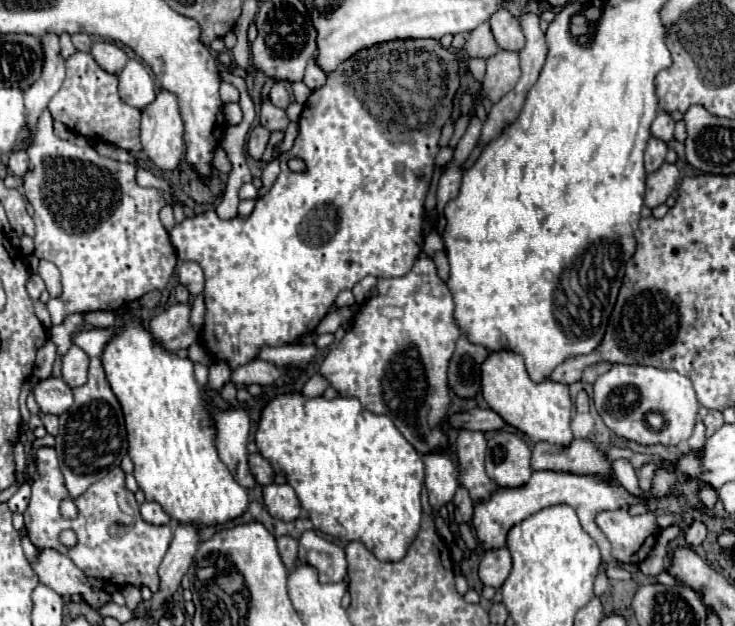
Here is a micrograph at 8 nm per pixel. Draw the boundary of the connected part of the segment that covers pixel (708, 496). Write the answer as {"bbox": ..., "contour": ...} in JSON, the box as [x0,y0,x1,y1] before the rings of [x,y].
{"bbox":[699,484,719,510],"contour":[[[703,484],[703,488],[699,490],[699,502],[707,508],[707,510],[711,510],[715,504],[717,504],[717,500],[719,500],[719,492],[711,486],[711,484]]]}

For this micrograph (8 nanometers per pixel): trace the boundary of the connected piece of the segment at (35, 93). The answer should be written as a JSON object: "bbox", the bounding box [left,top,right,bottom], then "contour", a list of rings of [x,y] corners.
{"bbox":[25,34,65,126],"contour":[[[47,34],[41,38],[41,46],[45,52],[45,62],[43,62],[43,72],[41,78],[25,92],[25,114],[27,114],[27,124],[33,126],[47,108],[51,96],[61,88],[65,80],[65,60],[61,56],[59,48],[59,36]]]}

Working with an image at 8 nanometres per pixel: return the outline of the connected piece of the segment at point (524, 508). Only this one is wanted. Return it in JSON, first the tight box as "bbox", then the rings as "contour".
{"bbox":[473,470,639,560],"contour":[[[543,470],[543,472],[533,472],[531,480],[521,486],[521,488],[497,488],[491,496],[491,500],[479,502],[475,504],[475,516],[473,516],[473,526],[477,530],[477,538],[481,540],[481,544],[489,550],[489,548],[501,548],[505,546],[505,538],[507,532],[519,524],[521,520],[525,520],[527,516],[547,508],[547,506],[557,506],[557,504],[567,504],[571,506],[579,520],[581,526],[585,528],[585,532],[597,542],[603,560],[611,560],[611,544],[605,536],[601,536],[601,532],[597,530],[595,524],[595,516],[597,512],[603,510],[617,510],[621,506],[629,506],[639,502],[639,498],[631,496],[623,486],[617,484],[609,484],[609,482],[601,482],[595,476],[577,476],[577,474],[565,474],[565,472],[551,472],[551,470]]]}

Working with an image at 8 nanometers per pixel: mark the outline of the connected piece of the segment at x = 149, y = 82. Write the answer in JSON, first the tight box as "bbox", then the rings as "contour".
{"bbox":[119,60,155,110],"contour":[[[129,60],[119,74],[119,96],[133,108],[143,110],[155,100],[155,82],[139,60]]]}

